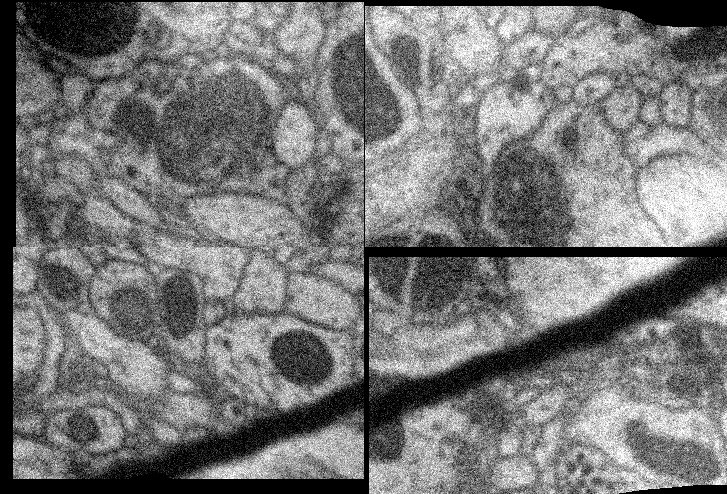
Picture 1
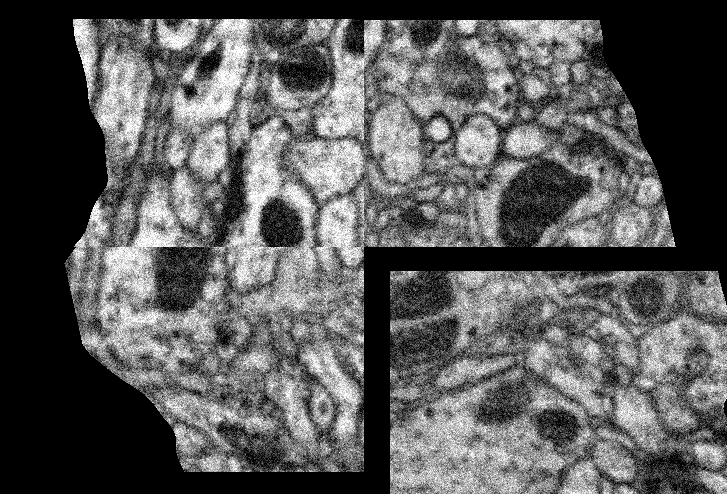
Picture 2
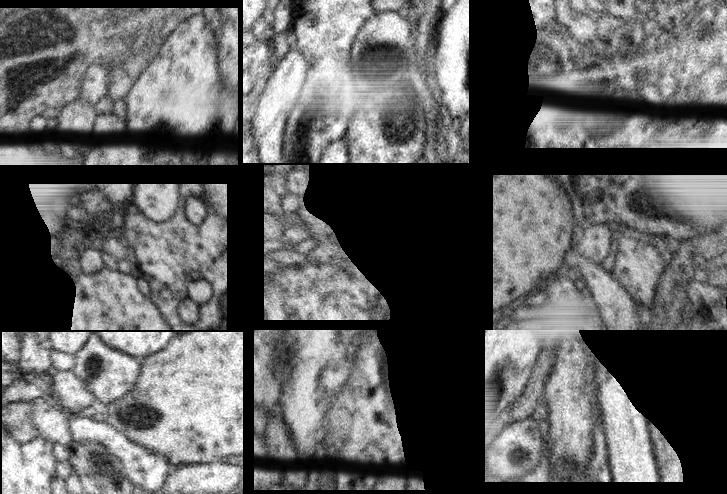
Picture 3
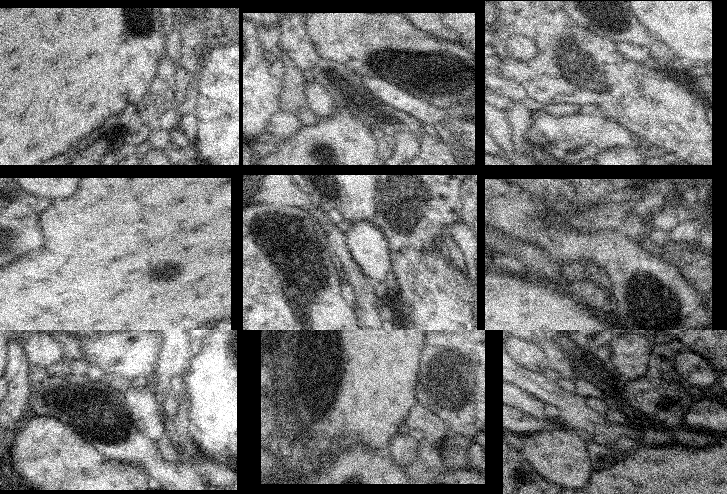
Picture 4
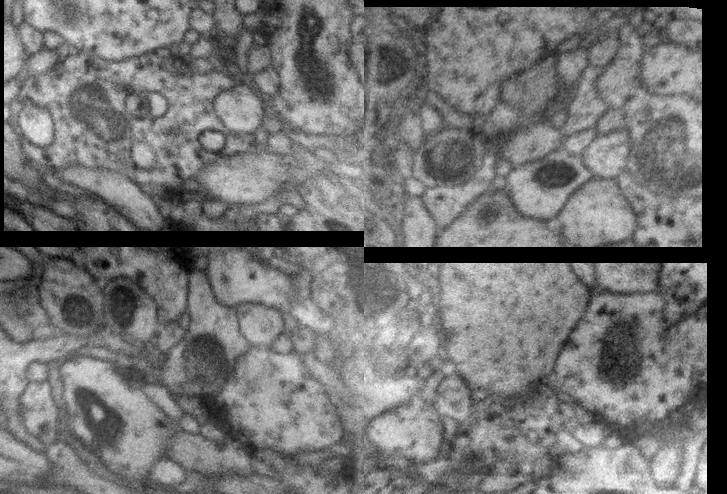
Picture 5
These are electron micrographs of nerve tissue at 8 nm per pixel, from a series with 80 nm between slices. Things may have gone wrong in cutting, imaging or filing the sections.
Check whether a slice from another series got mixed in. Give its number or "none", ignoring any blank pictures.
4

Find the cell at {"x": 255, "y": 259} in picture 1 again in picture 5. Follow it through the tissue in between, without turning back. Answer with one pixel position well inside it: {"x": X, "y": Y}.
{"x": 207, "y": 352}

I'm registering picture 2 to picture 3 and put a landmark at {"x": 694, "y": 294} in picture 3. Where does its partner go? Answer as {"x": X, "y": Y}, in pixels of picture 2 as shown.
{"x": 230, "y": 349}

